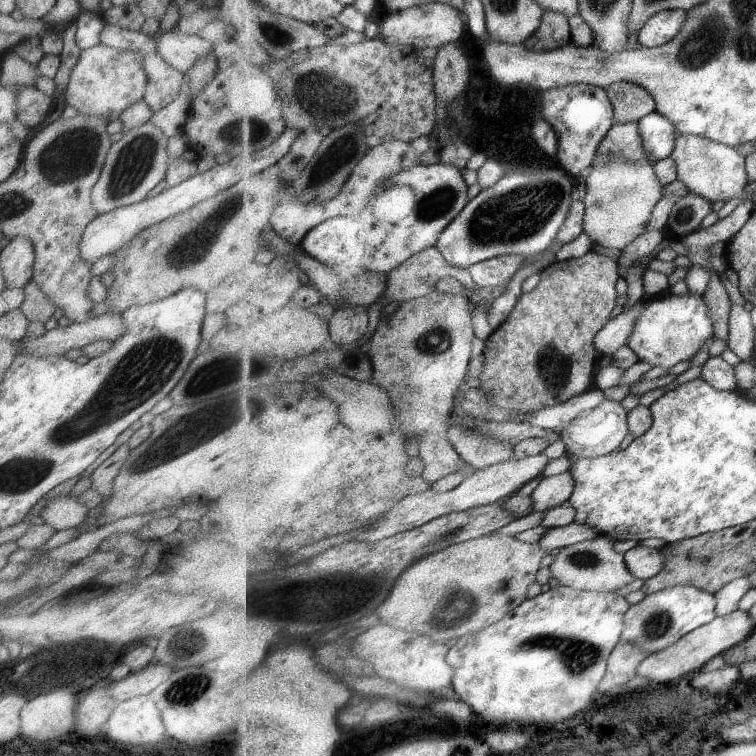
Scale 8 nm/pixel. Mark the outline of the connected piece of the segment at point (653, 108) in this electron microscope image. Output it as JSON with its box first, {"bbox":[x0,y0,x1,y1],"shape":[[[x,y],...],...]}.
{"bbox":[607,82,658,124],"shape":[[[635,82],[614,83],[607,88],[615,106],[615,120],[618,124],[640,122],[646,116],[658,111],[656,98]]]}

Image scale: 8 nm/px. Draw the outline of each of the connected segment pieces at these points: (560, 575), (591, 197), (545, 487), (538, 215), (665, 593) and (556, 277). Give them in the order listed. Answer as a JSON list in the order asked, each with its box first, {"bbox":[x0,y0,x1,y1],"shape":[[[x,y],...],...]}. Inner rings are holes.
[{"bbox":[550,534,638,593],"shape":[[[602,534],[595,540],[584,541],[564,547],[557,554],[558,560],[550,567],[552,575],[562,585],[580,589],[586,592],[598,591],[605,593],[617,593],[620,588],[626,588],[638,580],[630,570],[626,557],[616,550],[617,541],[611,536]]]},{"bbox":[583,154,664,251],"shape":[[[599,154],[583,178],[588,185],[584,200],[587,204],[585,232],[596,244],[624,251],[649,231],[655,208],[664,196],[664,182],[656,174],[652,162],[622,162],[622,158],[616,158],[614,162],[612,154]]]},{"bbox":[534,471,576,512],"shape":[[[571,471],[542,477],[542,484],[534,491],[535,510],[550,512],[570,501],[576,490],[576,474]]]},{"bbox":[437,170,580,269],"shape":[[[566,170],[504,175],[500,182],[482,190],[470,201],[462,214],[443,232],[437,246],[460,269],[469,269],[479,262],[502,255],[527,255],[532,259],[552,246],[562,226],[568,222],[580,180]]]},{"bbox":[621,584,719,655],"shape":[[[681,584],[655,592],[631,606],[626,614],[626,630],[621,642],[634,642],[651,655],[660,654],[693,630],[716,620],[719,617],[718,606],[718,595],[698,586]]]},{"bbox":[480,251,620,412],"shape":[[[589,251],[585,255],[567,261],[558,261],[542,272],[539,285],[519,298],[507,320],[496,329],[486,344],[486,365],[480,378],[484,380],[482,390],[488,402],[514,412],[538,412],[553,407],[575,396],[598,389],[596,377],[603,355],[596,348],[596,339],[601,330],[613,319],[612,312],[618,306],[618,282],[620,282],[618,259]],[[580,360],[578,372],[566,372],[568,364]]]}]

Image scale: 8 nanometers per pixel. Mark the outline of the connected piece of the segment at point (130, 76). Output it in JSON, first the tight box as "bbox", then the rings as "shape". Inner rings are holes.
{"bbox":[65,43,148,121],"shape":[[[102,43],[84,49],[71,70],[65,91],[66,104],[73,106],[82,116],[105,116],[115,121],[120,114],[144,98],[148,78],[142,68],[144,56],[134,50],[116,50]]]}

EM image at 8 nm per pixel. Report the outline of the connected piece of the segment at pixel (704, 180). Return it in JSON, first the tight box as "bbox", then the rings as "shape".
{"bbox":[672,135,750,202],"shape":[[[681,135],[672,154],[677,164],[678,179],[692,193],[709,198],[714,202],[730,202],[734,198],[746,196],[746,186],[750,183],[750,173],[746,166],[747,156],[743,156],[728,144],[716,142],[704,136]]]}

